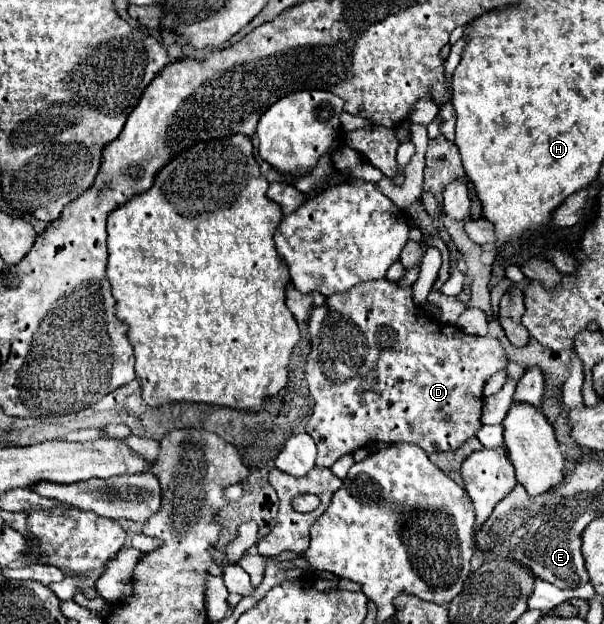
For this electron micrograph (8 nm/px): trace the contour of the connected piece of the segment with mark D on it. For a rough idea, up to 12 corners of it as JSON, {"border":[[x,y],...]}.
{"border":[[387,279],[307,325],[317,467],[369,443],[457,449],[497,339]]}

